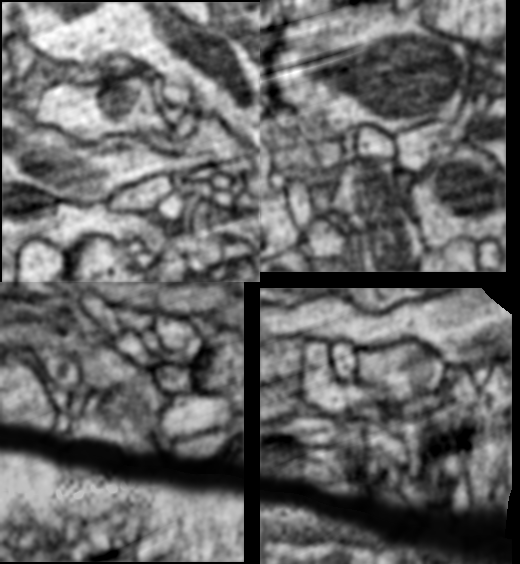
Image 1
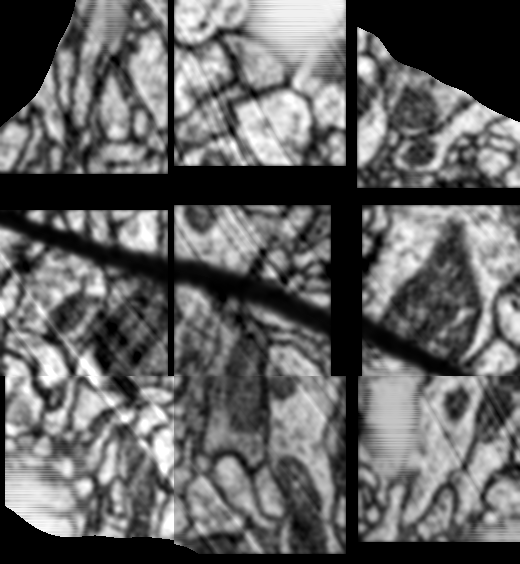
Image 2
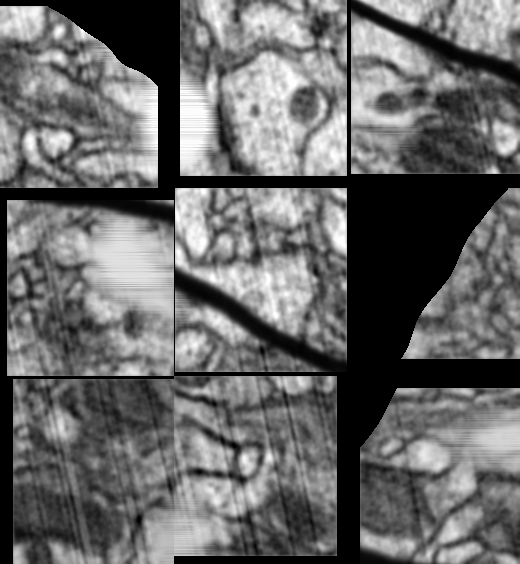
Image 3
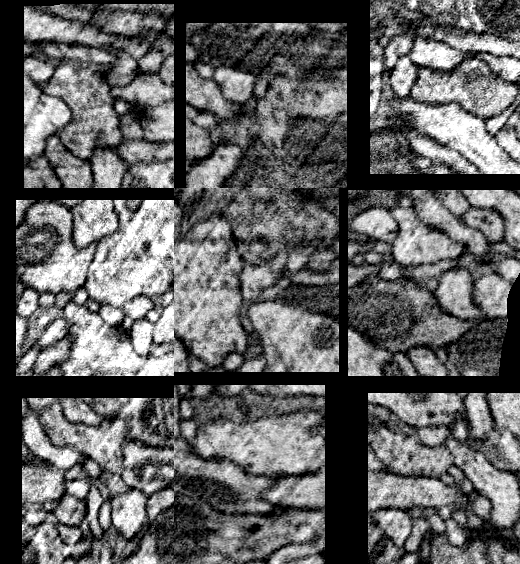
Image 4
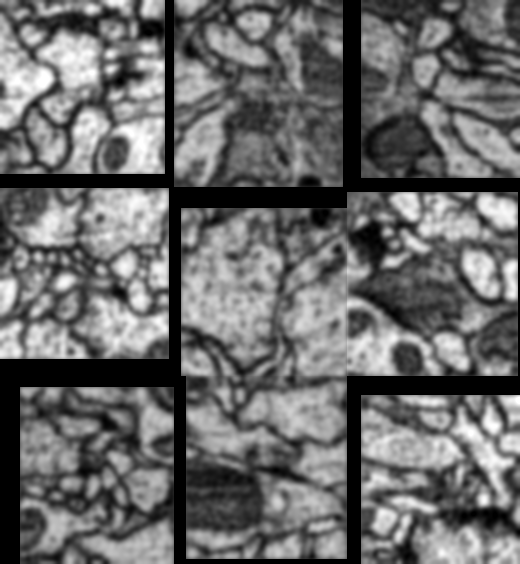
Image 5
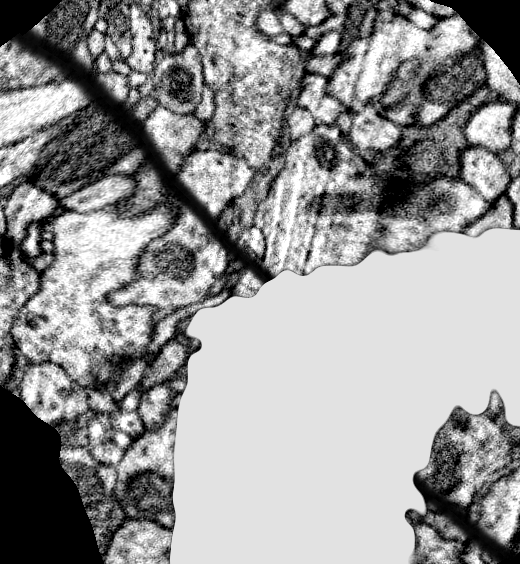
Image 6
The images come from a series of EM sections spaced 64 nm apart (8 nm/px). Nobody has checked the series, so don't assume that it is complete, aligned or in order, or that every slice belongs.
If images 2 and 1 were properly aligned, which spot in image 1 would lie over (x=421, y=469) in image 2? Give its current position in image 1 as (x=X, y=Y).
(x=110, y=157)

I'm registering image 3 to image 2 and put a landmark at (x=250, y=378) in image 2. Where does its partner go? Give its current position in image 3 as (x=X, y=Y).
(x=49, y=522)

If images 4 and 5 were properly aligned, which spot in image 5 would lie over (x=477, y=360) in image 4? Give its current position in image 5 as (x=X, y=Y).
(x=503, y=352)

